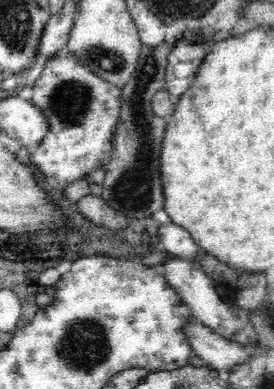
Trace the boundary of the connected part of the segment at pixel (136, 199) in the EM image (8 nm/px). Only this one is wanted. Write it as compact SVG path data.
M167 42L155 48L144 45L135 72L121 89L120 121L113 135L113 150L107 164L101 198L128 219L151 217L165 205L163 183L159 175L159 158L166 118L155 116L152 98L158 90L166 88L166 64L171 48Z

